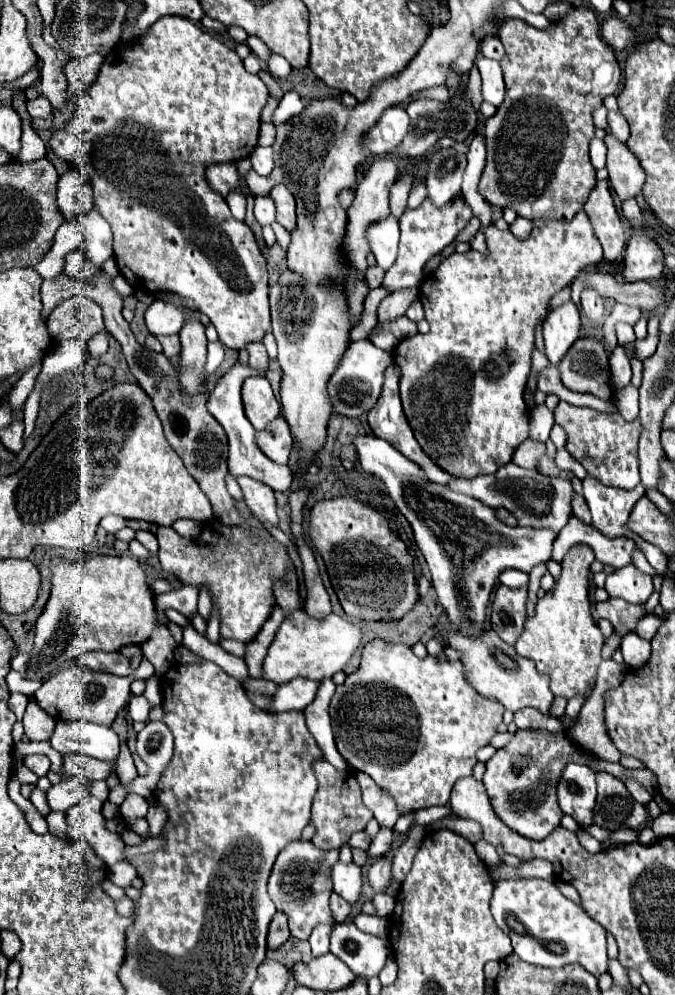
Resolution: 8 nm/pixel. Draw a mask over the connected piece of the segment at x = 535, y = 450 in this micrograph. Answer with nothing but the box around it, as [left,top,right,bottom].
[513,439,546,469]

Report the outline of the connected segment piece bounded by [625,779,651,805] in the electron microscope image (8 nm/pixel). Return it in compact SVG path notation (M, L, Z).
M627 779L625 781L625 785L627 785L627 789L629 789L629 793L637 799L637 801L641 801L643 805L647 805L649 803L649 799L651 799L651 793L643 787L643 785L639 785L637 781L633 781L633 779Z

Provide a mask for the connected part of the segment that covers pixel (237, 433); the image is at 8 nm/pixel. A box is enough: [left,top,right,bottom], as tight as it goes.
[207,363,293,491]

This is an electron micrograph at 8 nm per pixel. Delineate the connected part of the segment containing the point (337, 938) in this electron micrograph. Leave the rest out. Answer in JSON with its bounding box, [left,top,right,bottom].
[331,921,389,979]

